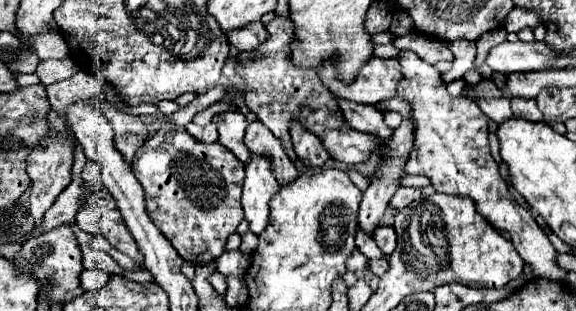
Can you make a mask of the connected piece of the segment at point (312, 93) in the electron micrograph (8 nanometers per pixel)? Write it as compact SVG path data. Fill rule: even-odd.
M275 17L269 25L269 39L253 51L239 53L239 61L245 63L245 69L239 73L241 83L239 91L245 91L247 107L257 115L257 119L283 143L287 155L293 157L293 145L289 137L289 121L299 119L311 133L319 135L331 157L343 163L363 163L369 155L383 143L373 133L363 133L351 129L345 121L333 93L323 87L313 67L299 67L291 57L291 43L295 41L295 25L291 19Z

